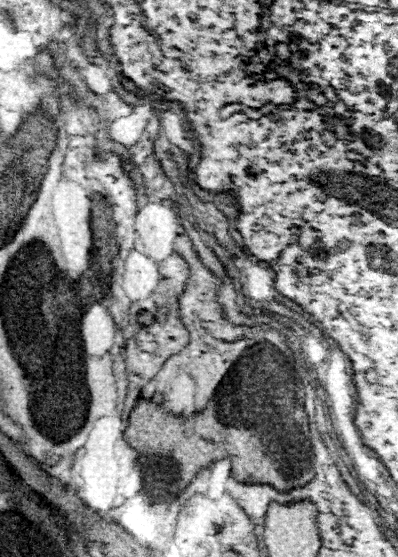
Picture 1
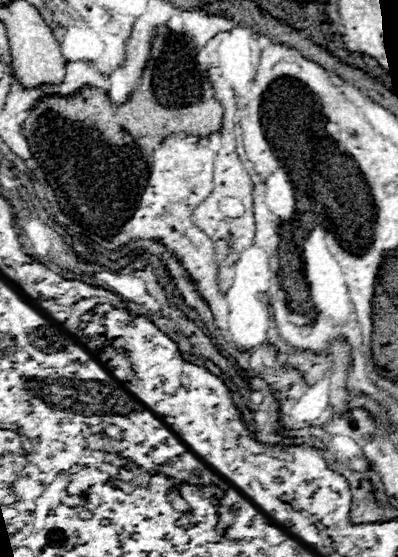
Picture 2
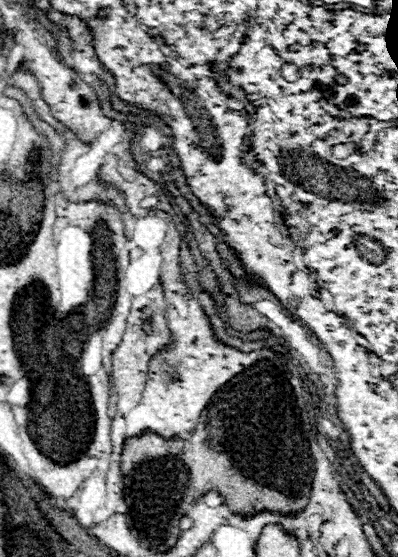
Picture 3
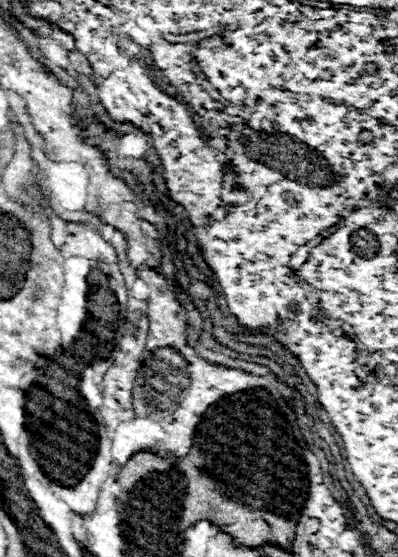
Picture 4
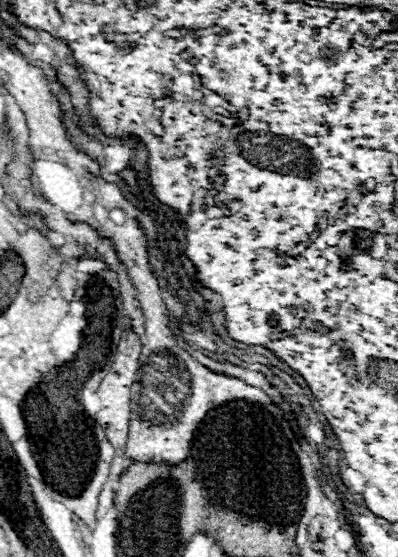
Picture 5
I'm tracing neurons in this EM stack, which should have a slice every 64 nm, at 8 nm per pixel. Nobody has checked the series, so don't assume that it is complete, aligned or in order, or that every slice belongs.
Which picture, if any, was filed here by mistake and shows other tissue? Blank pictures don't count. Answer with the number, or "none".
none

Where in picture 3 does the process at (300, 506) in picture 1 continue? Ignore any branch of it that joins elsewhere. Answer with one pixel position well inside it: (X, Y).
(278, 556)

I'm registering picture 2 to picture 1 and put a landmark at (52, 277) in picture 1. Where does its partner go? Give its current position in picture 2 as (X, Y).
(337, 243)

